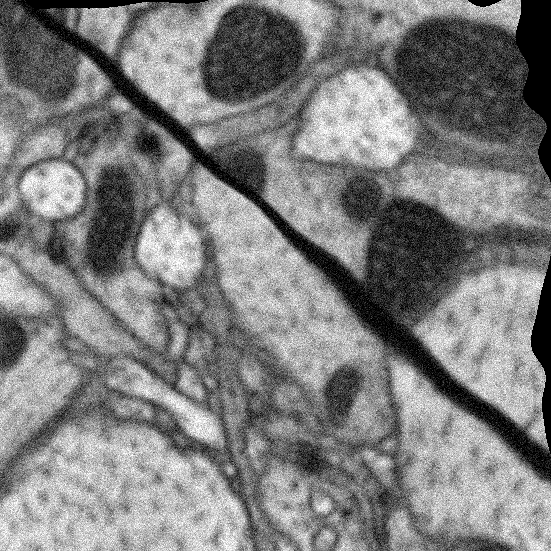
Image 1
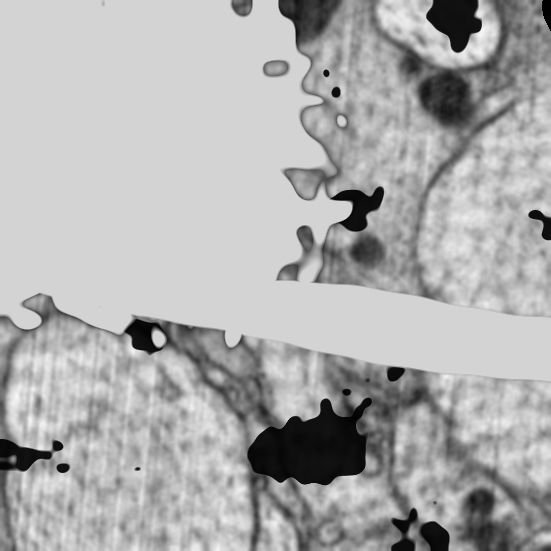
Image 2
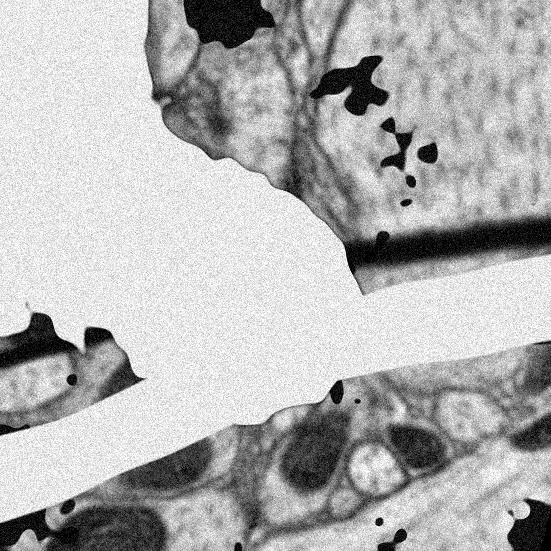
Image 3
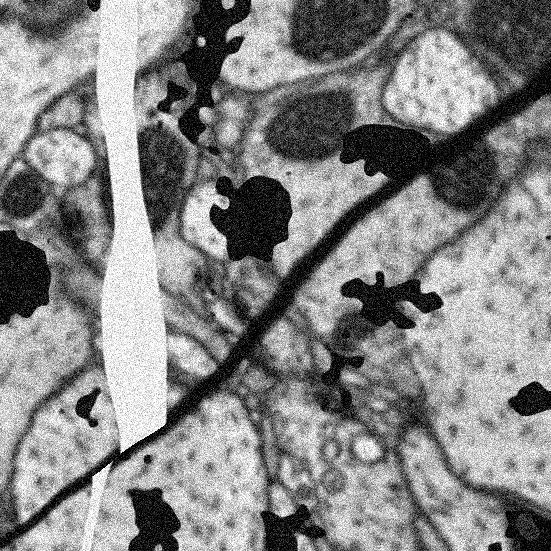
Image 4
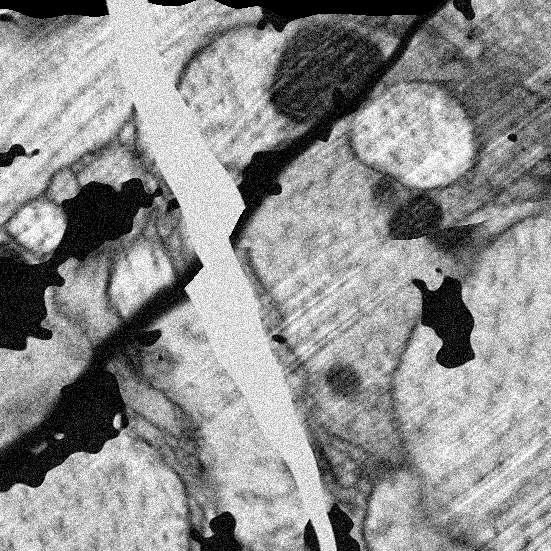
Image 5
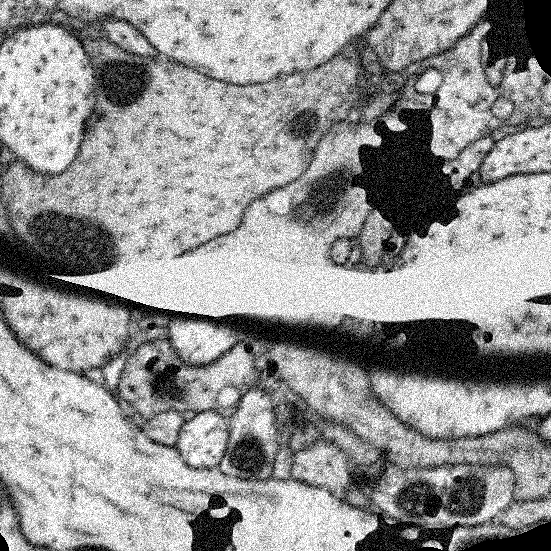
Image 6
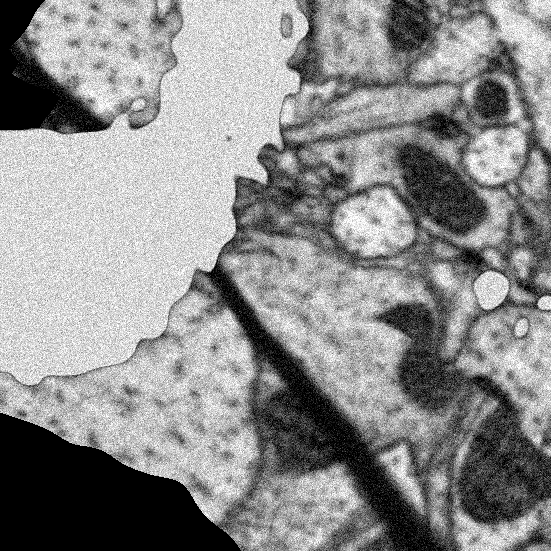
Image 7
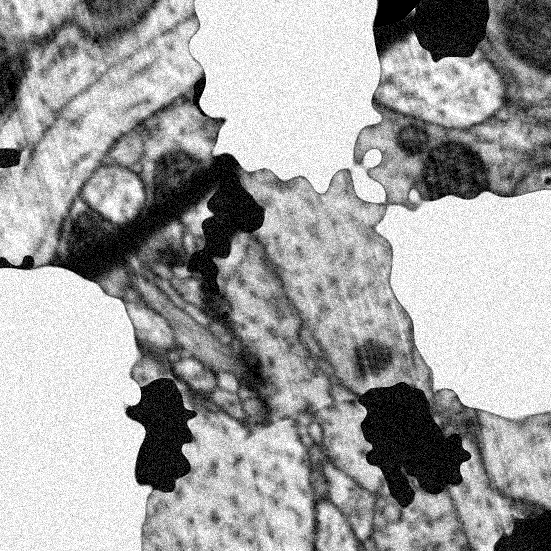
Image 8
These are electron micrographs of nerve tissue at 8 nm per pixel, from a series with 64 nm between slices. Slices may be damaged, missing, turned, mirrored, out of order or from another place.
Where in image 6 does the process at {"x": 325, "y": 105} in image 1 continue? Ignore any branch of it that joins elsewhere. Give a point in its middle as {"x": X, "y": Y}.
{"x": 41, "y": 83}

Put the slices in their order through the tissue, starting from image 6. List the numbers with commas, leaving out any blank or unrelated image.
6, 2, 5, 3, 8, 4, 7, 1

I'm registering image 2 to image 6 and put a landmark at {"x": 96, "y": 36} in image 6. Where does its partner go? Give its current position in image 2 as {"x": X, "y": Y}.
{"x": 487, "y": 84}

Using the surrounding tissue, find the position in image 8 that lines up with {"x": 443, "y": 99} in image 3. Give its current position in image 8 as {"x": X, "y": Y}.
{"x": 193, "y": 506}

